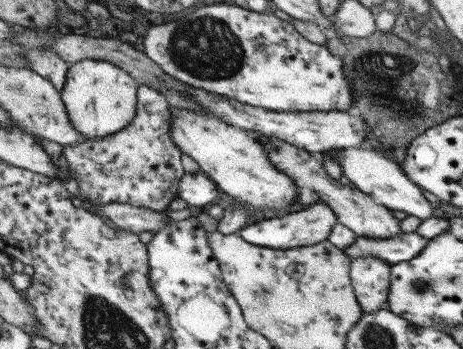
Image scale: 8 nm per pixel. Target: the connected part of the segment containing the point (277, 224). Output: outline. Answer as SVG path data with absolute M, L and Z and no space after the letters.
M322 201L296 209L292 214L270 216L255 223L249 222L237 233L245 242L263 248L287 250L300 246L313 246L328 240L331 229L338 223L336 214Z

